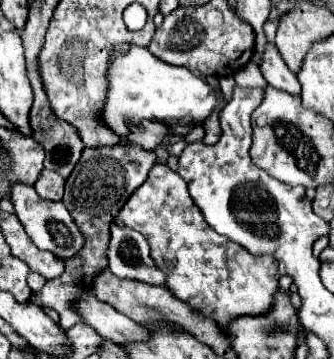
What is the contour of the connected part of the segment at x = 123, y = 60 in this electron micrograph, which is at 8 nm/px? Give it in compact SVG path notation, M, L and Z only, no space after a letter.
M131 47L127 53L113 53L107 79L109 91L103 117L107 125L121 137L127 135L127 121L135 123L141 119L149 119L165 125L203 125L211 117L211 113L221 103L225 103L219 87L211 87L205 79L195 77L185 67L171 67L165 61L159 61L155 55L149 53L149 49L143 47Z

